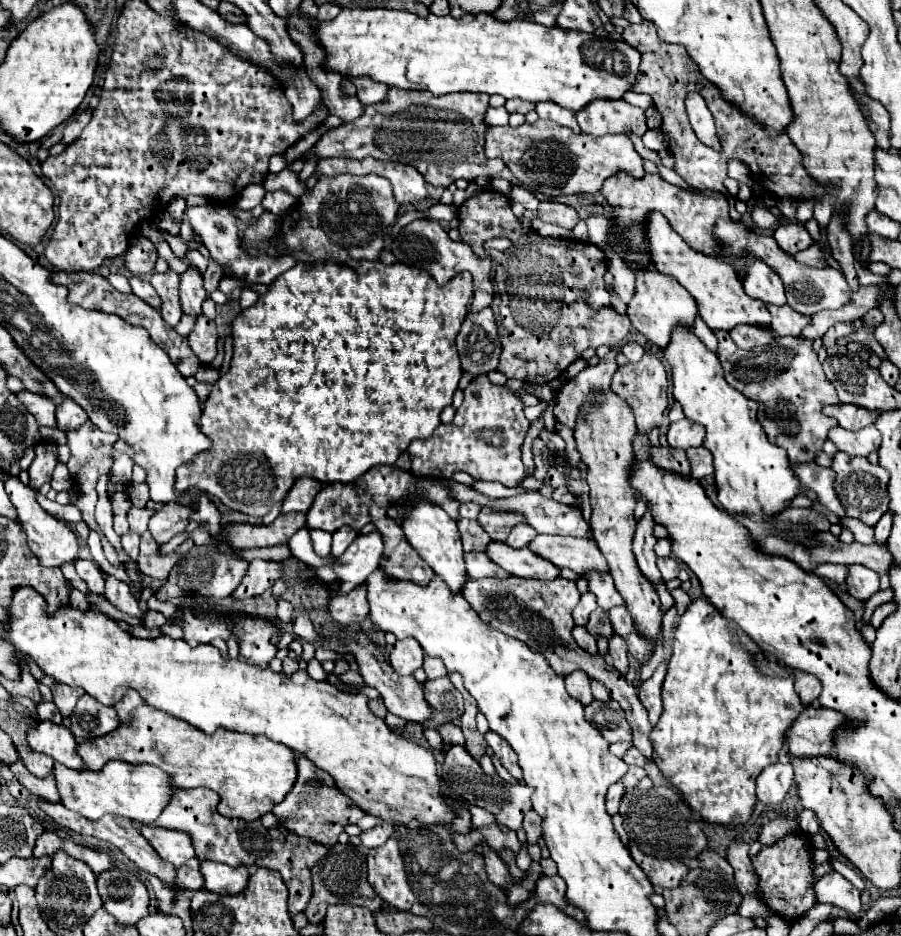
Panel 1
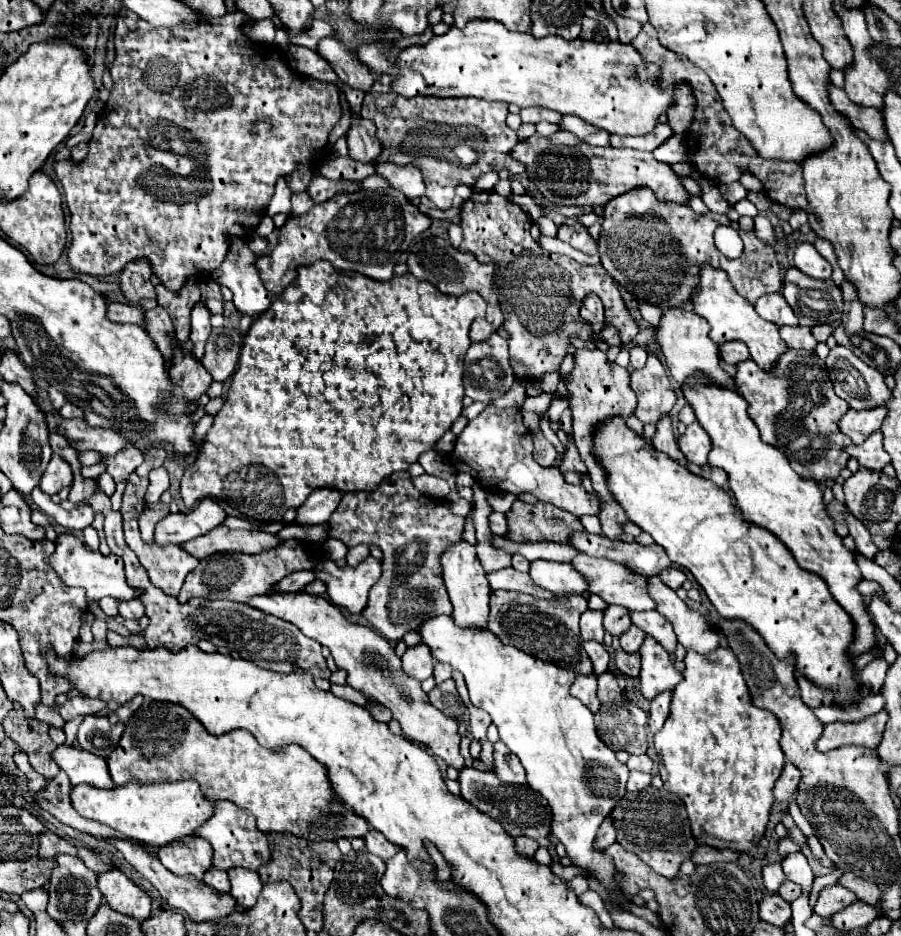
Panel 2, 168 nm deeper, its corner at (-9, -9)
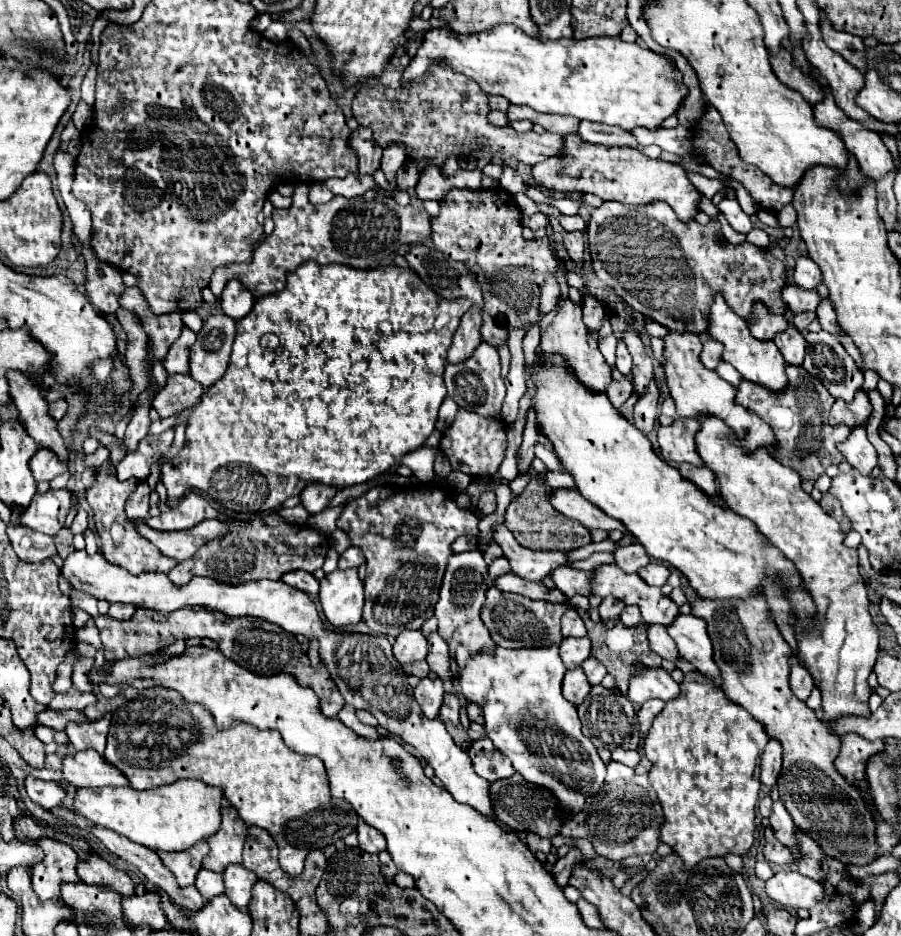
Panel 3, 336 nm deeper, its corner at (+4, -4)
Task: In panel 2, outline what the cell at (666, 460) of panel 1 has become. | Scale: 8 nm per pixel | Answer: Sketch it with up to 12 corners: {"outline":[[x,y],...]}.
{"outline":[[669,415],[655,427],[653,447],[667,453],[671,459],[685,463],[677,447],[675,431]]}

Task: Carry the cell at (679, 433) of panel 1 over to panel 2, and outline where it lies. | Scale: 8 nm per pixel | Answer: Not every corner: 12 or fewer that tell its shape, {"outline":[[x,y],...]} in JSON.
{"outline":[[697,421],[677,443],[689,463],[707,463],[711,439]]}

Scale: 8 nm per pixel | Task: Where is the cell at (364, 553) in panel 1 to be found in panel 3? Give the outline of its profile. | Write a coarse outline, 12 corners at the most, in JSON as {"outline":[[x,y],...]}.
{"outline":[[358,568],[320,580],[320,604],[332,626],[362,620]]}

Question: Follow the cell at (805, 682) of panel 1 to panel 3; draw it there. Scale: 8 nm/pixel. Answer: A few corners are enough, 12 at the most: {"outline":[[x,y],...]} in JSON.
{"outline":[[792,664],[790,688],[800,700],[810,696],[814,680],[808,670]]}

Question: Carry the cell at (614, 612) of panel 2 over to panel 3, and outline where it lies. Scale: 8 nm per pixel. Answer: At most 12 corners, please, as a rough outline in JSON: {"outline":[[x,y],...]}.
{"outline":[[604,598],[598,612],[602,620],[618,618],[624,602]]}

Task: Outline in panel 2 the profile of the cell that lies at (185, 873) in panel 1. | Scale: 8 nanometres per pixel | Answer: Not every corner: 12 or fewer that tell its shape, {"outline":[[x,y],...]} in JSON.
{"outline":[[215,869],[203,877],[205,885],[219,893],[229,893],[231,889],[227,871]]}

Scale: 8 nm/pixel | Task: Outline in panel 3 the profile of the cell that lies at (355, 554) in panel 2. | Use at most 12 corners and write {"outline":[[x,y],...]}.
{"outline":[[350,546],[340,554],[338,568],[358,568],[362,550]]}

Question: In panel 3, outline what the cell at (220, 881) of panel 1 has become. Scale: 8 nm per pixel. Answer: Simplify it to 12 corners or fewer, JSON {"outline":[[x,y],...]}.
{"outline":[[242,864],[224,870],[224,894],[246,910],[254,872]]}

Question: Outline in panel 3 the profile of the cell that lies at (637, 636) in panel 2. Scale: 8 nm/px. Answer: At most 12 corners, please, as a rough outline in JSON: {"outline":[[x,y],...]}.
{"outline":[[626,606],[620,614],[624,626],[638,626],[638,606]]}

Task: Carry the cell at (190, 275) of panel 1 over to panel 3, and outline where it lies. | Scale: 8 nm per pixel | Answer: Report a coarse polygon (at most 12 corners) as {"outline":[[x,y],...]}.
{"outline":[[182,328],[170,346],[164,366],[168,374],[188,374],[190,346],[196,332]]}

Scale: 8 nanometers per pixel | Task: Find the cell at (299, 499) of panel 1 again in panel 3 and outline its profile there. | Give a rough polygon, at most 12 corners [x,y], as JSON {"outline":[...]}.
{"outline":[[310,484],[300,494],[310,514],[332,502],[334,486]]}

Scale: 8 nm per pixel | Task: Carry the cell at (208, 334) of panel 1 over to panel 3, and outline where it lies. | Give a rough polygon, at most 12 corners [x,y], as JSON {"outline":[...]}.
{"outline":[[210,316],[190,348],[190,376],[212,386],[228,368],[236,322]]}

